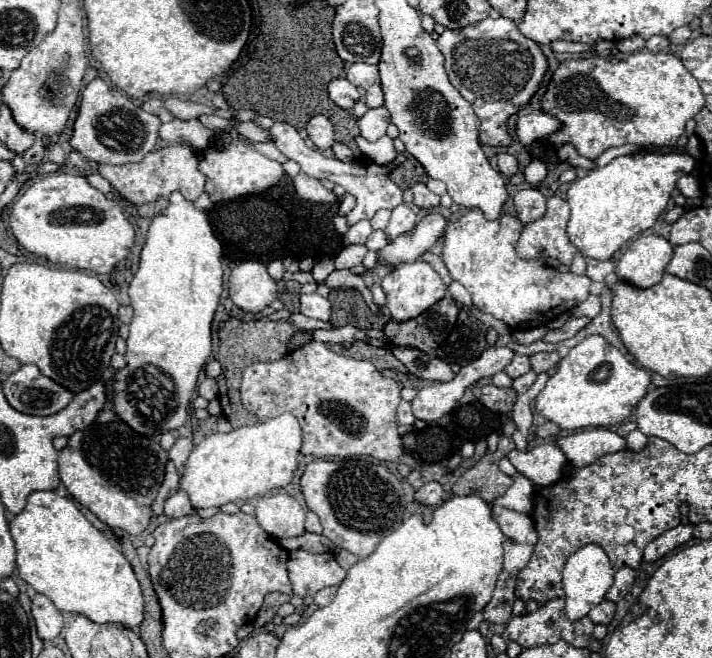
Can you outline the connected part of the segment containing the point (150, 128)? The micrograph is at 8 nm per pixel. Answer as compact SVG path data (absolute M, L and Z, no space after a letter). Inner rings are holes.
M95 78L85 86L81 94L69 144L87 160L93 160L97 164L141 162L155 148L159 126L161 120L155 114L145 112L121 90L111 88L103 78Z

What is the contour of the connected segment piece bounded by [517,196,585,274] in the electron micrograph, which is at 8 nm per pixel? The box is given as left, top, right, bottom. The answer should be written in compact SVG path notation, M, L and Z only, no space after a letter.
M551 196L547 200L547 214L541 218L541 220L535 220L531 224L525 226L523 234L521 234L521 240L517 242L517 252L519 256L523 258L557 258L561 264L571 264L573 256L573 266L571 266L571 272L573 274L585 274L585 256L577 252L577 248L573 246L573 242L569 240L567 236L567 222L569 222L569 208L567 208L567 202L557 198L557 196Z

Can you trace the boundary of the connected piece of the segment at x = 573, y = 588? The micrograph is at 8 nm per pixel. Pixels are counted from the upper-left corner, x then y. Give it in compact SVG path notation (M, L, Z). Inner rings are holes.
M587 544L587 546L579 548L575 554L571 554L565 562L565 568L563 568L565 616L571 622L587 616L593 606L597 606L601 600L605 600L605 594L613 584L613 576L615 576L615 570L613 570L613 566L611 566L611 562L601 546Z

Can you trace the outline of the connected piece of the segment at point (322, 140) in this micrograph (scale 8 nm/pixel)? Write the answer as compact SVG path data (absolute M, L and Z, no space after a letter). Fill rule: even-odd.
M313 116L309 122L307 122L307 134L309 134L309 138L313 140L313 144L316 147L320 147L322 150L325 147L331 147L334 140L334 126L331 124L331 120L329 118L325 118L325 116Z

